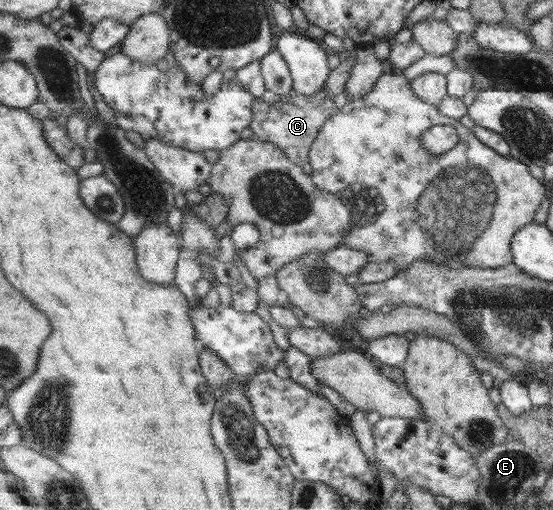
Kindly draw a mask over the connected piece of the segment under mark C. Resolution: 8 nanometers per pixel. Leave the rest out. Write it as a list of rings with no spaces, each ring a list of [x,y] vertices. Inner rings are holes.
[[[322,89],[308,96],[293,90],[292,93],[279,97],[273,104],[256,99],[250,128],[256,138],[277,145],[296,165],[306,165],[311,161],[311,149],[320,129],[323,129],[326,121],[331,120],[339,110],[332,98]]]

